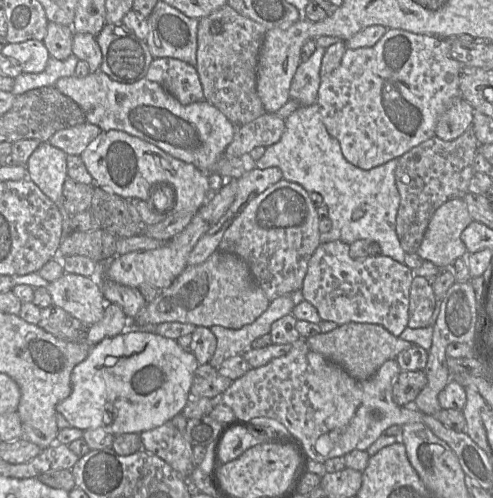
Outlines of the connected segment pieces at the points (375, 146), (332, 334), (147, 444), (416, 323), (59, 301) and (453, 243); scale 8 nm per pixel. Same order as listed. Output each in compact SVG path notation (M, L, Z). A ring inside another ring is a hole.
M388 29L381 39L372 47L346 49L341 63L331 74L321 79L317 104L328 133L336 138L345 159L356 167L370 170L394 158L399 158L413 147L435 136L435 128L439 117L460 97L460 72L463 65L451 57L449 39L436 36L415 34L403 29Z
M350 322L337 328L318 333L306 339L308 347L344 369L352 378L366 380L372 377L381 365L412 346L412 343L392 335L379 324Z
M167 421L154 429L141 432L139 436L142 450L161 458L188 481L196 465L192 445L185 438L184 432Z
M413 276L408 309L409 328L416 329L429 326L435 303L436 298L431 279Z
M64 273L47 285L53 305L62 308L87 326L101 320L107 302L94 277Z
M462 198L446 201L431 217L416 253L439 269L451 266L457 258L468 257L461 234L472 221Z

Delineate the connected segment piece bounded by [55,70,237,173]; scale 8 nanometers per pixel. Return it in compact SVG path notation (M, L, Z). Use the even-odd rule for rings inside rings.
M98 70L82 78L75 75L62 77L55 87L82 108L87 122L98 126L103 132L126 132L176 159L194 165L203 173L213 172L237 128L206 100L183 105L158 83L145 77L133 83L120 83Z

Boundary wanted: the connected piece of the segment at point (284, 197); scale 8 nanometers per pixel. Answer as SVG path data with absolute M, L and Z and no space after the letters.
M282 178L252 199L225 231L218 250L237 255L246 262L251 275L269 301L301 289L308 262L320 244L319 215L309 192Z

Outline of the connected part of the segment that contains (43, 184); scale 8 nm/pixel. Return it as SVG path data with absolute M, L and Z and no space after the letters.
M49 142L40 143L26 165L27 178L57 206L62 215L62 240L71 231L71 217L63 205L63 184L67 176L67 154Z

